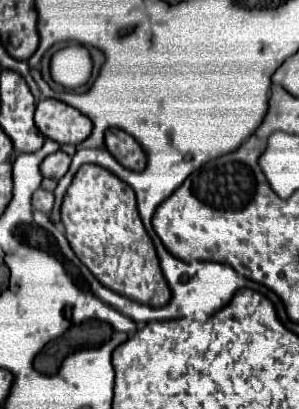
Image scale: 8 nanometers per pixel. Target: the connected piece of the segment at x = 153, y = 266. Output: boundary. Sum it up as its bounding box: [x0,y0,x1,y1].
[62,165,170,307]

